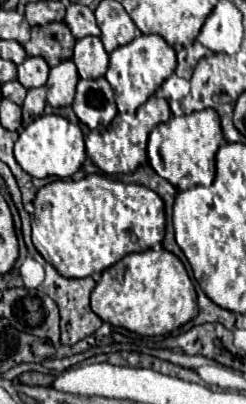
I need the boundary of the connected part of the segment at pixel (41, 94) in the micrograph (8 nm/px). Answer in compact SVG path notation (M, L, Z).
M38 87L38 89L28 89L28 95L24 99L22 105L22 113L26 119L36 119L38 115L42 115L46 107L46 87Z

